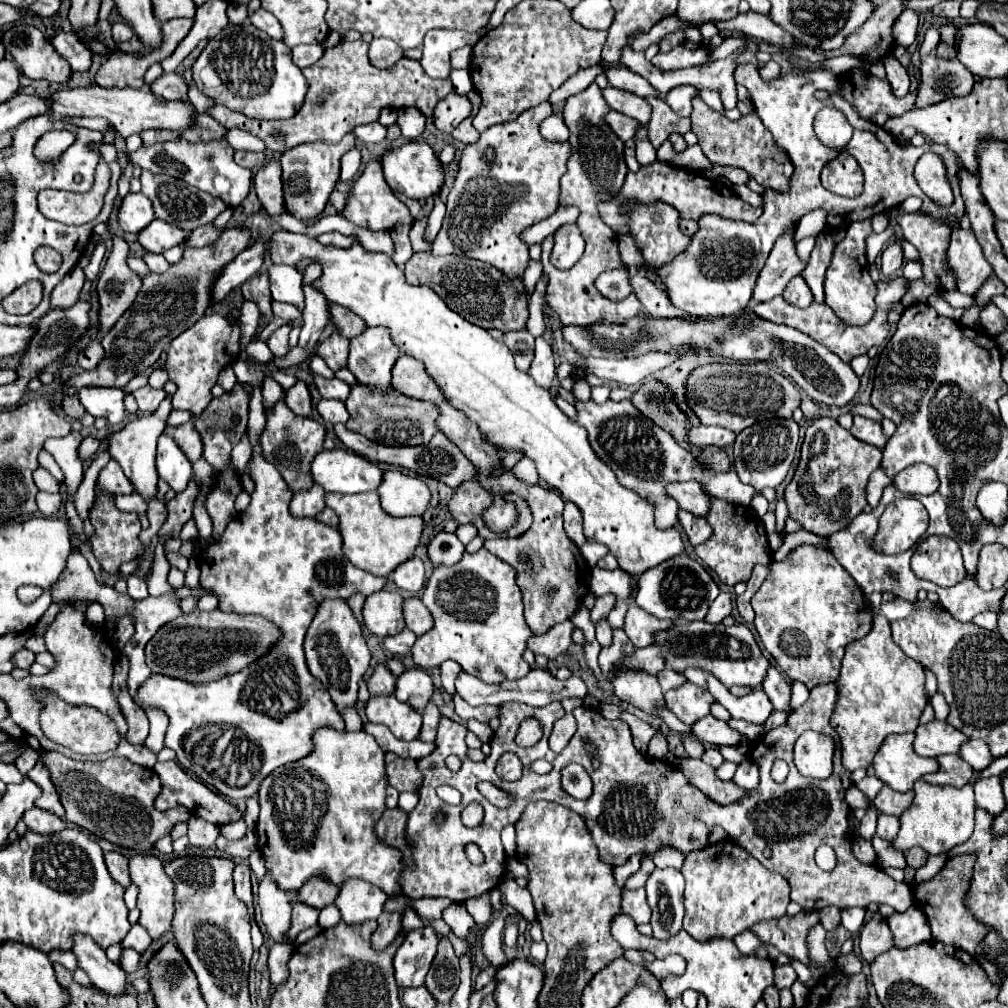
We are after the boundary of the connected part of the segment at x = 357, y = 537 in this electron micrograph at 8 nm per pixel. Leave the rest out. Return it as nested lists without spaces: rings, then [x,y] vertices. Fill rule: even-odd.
[[[376,491],[342,495],[327,493],[326,506],[332,507],[340,517],[340,533],[344,539],[344,555],[348,559],[378,577],[388,577],[398,565],[412,559],[414,549],[420,545],[424,519],[422,517],[392,517],[380,507]]]

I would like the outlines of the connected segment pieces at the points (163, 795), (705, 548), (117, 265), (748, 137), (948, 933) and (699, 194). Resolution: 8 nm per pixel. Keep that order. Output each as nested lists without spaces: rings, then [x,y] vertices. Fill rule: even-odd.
[[[176,761],[156,763],[154,765],[154,771],[158,773],[160,783],[162,783],[162,791],[156,797],[156,801],[154,801],[154,807],[156,809],[168,811],[168,809],[172,809],[176,805],[182,805],[182,807],[188,807],[194,815],[204,817],[210,823],[232,823],[232,821],[238,821],[240,819],[240,809],[236,805],[232,805],[230,801],[226,801],[222,795],[210,791],[204,783],[200,783],[200,781],[192,779],[190,775],[186,775]]]
[[[712,497],[712,507],[706,519],[714,529],[714,537],[708,539],[708,543],[696,545],[694,549],[696,549],[696,555],[720,577],[720,581],[724,581],[730,587],[740,581],[746,583],[756,565],[770,565],[772,553],[768,547],[764,527],[760,527],[760,519],[750,507],[732,505]]]
[[[114,237],[112,253],[96,281],[98,293],[98,337],[108,333],[122,313],[132,305],[136,291],[140,289],[140,277],[126,265],[128,245],[124,239]]]
[[[700,93],[692,99],[692,133],[698,135],[698,145],[702,147],[704,155],[714,165],[732,165],[744,169],[752,179],[756,179],[760,185],[770,187],[774,191],[788,191],[790,189],[790,177],[794,173],[794,165],[788,157],[788,153],[774,145],[774,139],[770,131],[762,125],[760,117],[756,113],[744,115],[740,121],[730,121],[724,113],[712,111],[702,99]]]
[[[974,853],[950,857],[946,861],[944,869],[934,879],[914,887],[914,899],[916,899],[918,907],[928,917],[932,939],[946,943],[946,945],[954,945],[954,947],[958,947],[958,949],[962,949],[962,951],[966,951],[970,955],[974,955],[978,943],[982,943],[984,937],[990,933],[990,927],[984,925],[982,921],[978,921],[964,903],[964,897],[966,897],[966,893],[970,889],[970,883],[972,883],[974,863],[976,863]]]
[[[654,161],[650,165],[640,167],[638,173],[628,173],[626,181],[620,189],[620,193],[616,195],[616,199],[610,201],[600,201],[598,203],[598,213],[600,219],[612,227],[616,231],[616,235],[624,235],[624,215],[620,215],[620,203],[628,199],[634,203],[646,203],[652,199],[664,199],[664,203],[670,203],[672,207],[678,209],[682,219],[692,219],[698,221],[702,215],[720,215],[724,219],[734,219],[734,221],[746,221],[746,223],[754,223],[760,215],[762,209],[756,209],[748,203],[744,203],[728,185],[724,185],[722,181],[716,179],[706,179],[700,173],[692,171],[692,169],[684,169],[684,167],[676,167],[676,165],[668,165],[668,163],[660,163]]]

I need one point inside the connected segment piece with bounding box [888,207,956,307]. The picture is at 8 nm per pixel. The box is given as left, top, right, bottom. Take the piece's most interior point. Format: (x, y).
(930, 236)

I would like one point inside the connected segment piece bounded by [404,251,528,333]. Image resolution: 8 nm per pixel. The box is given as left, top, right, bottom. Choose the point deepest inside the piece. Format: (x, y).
(483, 295)

